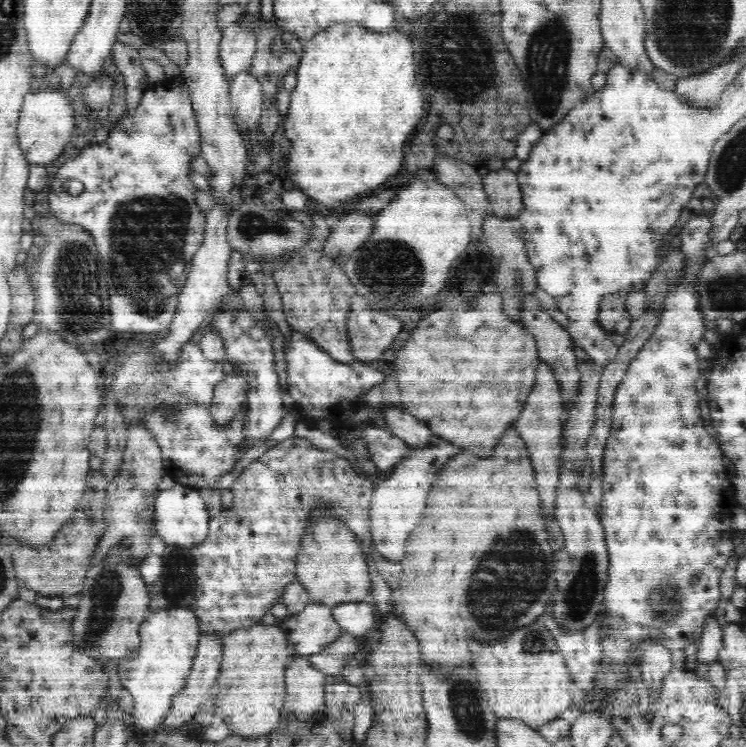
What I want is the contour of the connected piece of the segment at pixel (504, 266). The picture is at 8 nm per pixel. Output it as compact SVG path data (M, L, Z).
M490 214L484 218L482 232L480 242L487 244L494 256L497 256L496 286L498 286L500 296L504 298L504 314L521 321L521 300L532 293L537 286L536 271L530 264L525 249L523 239L525 229L517 217L503 219Z

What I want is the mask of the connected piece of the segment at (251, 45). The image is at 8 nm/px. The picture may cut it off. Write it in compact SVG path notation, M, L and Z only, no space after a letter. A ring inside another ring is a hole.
M236 20L223 29L220 55L231 84L237 75L249 70L256 52L256 37L249 26Z

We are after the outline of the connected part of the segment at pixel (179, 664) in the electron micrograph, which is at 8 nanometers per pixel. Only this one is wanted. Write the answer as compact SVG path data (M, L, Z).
M190 608L158 610L158 612L149 613L147 619L142 622L139 630L140 644L138 650L117 667L120 683L133 698L134 712L128 718L132 727L158 731L164 718L166 718L166 714L172 708L172 700L186 687L197 655L200 639L199 628L199 620L196 619Z

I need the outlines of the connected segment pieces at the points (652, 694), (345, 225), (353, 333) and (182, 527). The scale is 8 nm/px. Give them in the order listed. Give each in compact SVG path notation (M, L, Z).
M646 640L640 644L640 678L647 686L649 703L655 701L662 692L666 675L673 669L671 651L655 640Z
M350 212L334 218L330 236L323 242L322 254L342 260L362 246L372 234L376 215Z
M356 294L353 296L351 300L352 312L349 312L347 318L347 331L348 331L348 339L350 339L350 347L352 348L354 354L354 360L358 363L370 363L372 365L376 365L376 360L378 362L384 359L384 356L390 356L390 354L384 354L384 350L394 342L394 338L396 338L396 334L402 330L402 322L398 320L398 318L390 318L386 312L374 312L374 310L362 310L362 306L364 306L364 302L362 302L362 295Z
M176 484L173 488L160 490L154 500L154 533L168 546L192 548L200 545L209 533L209 515L201 490Z

